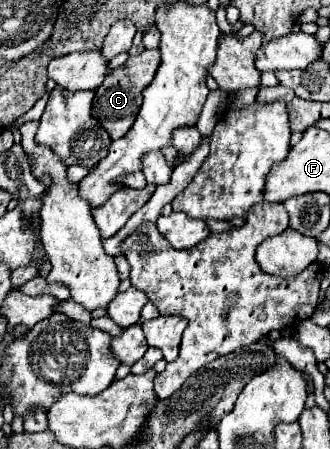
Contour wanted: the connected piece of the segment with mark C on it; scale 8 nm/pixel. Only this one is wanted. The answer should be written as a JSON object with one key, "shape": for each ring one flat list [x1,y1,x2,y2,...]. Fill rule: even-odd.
{"shape":[[143,50,139,56,131,56,123,66,111,70,105,78,105,82,95,90,95,100,91,114,99,124,107,130,107,134,115,140,127,134,127,130,133,126,135,116,141,106,141,92,151,84,155,78,155,72,161,64,161,52,159,50]]}

